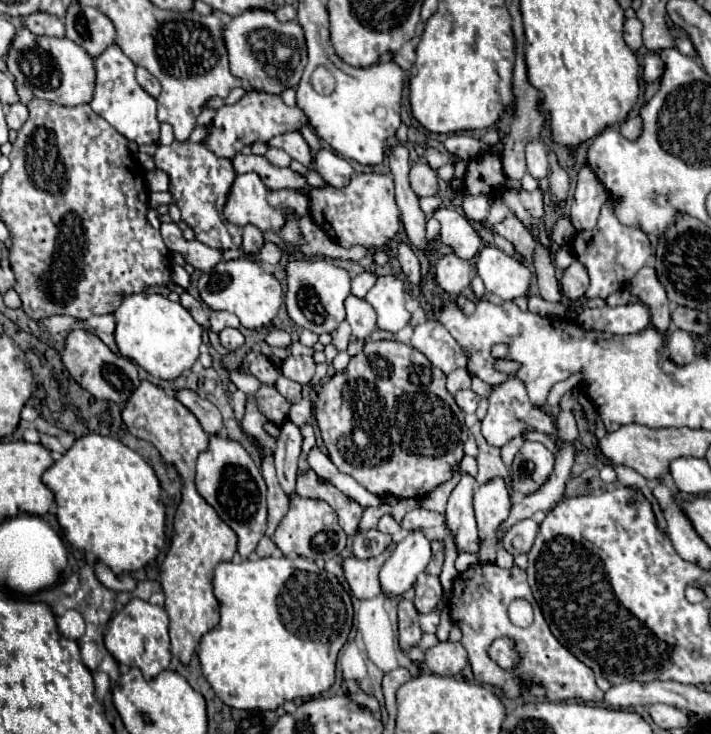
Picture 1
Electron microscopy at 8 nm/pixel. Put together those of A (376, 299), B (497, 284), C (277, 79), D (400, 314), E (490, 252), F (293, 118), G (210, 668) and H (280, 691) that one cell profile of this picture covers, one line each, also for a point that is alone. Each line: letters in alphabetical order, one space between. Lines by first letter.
A D
B E
C
F
G H

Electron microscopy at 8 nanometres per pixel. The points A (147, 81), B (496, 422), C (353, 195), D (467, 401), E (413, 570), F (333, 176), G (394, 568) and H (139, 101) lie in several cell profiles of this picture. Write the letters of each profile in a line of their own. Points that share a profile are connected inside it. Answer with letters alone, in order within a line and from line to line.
A
B
C
D
E G
F
H

